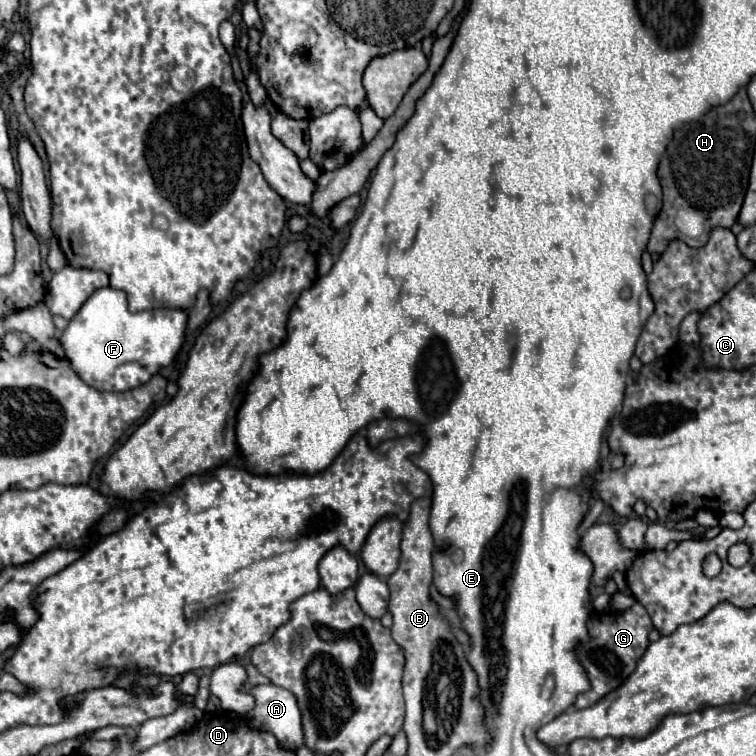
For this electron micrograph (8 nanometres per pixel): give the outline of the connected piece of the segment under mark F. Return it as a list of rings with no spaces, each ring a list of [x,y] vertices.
[[[102,287],[82,305],[76,317],[70,321],[66,331],[60,337],[60,343],[66,351],[66,359],[70,361],[72,369],[80,373],[80,379],[94,389],[100,391],[130,391],[140,387],[152,379],[162,367],[168,367],[178,351],[186,341],[186,327],[188,327],[188,313],[184,309],[156,309],[156,311],[140,311],[130,313],[124,291],[116,291],[112,287]]]

